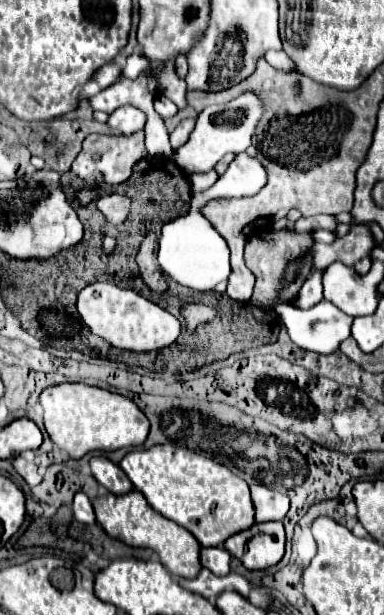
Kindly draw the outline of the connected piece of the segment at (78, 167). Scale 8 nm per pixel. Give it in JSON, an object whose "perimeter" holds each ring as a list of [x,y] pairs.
{"perimeter":[[[139,131],[137,135],[99,135],[99,133],[93,133],[93,135],[87,135],[85,141],[83,141],[83,149],[81,153],[77,155],[77,159],[73,161],[71,165],[71,171],[79,177],[87,177],[87,175],[93,175],[95,171],[101,173],[103,179],[107,179],[107,183],[123,183],[131,177],[131,169],[133,165],[147,155],[145,151],[145,145],[143,145],[143,139],[145,139],[145,133]]]}

